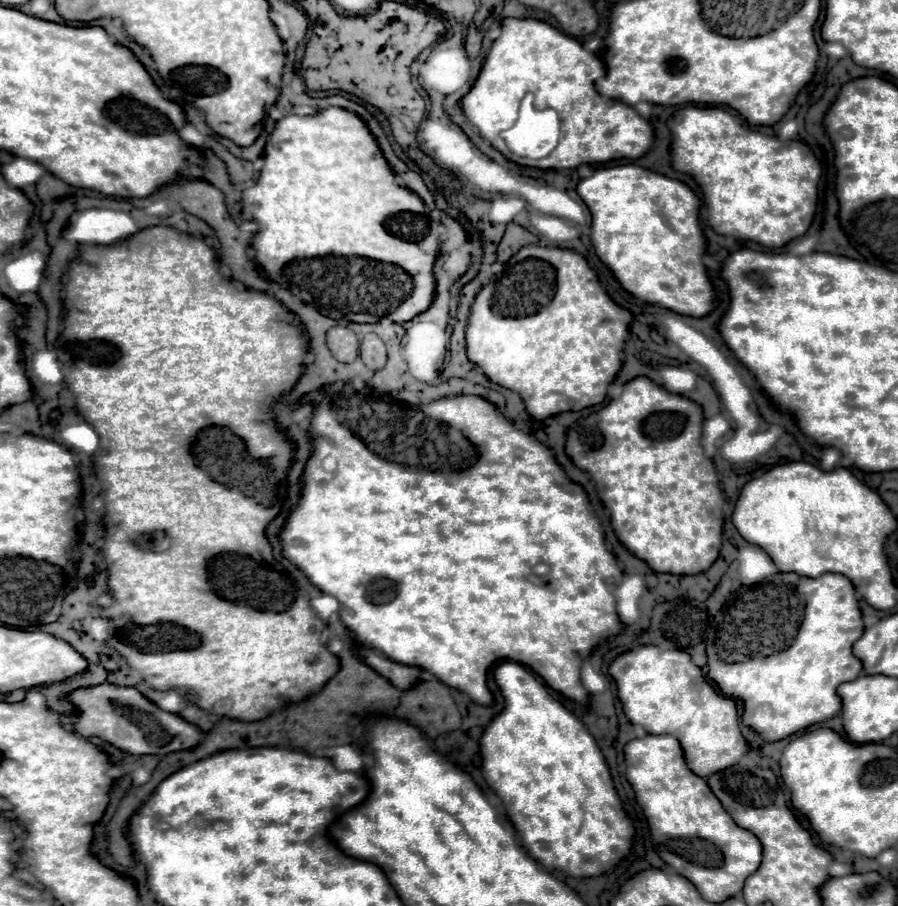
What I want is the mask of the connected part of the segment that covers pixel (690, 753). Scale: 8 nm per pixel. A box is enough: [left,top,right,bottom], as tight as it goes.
[608,645,748,779]

